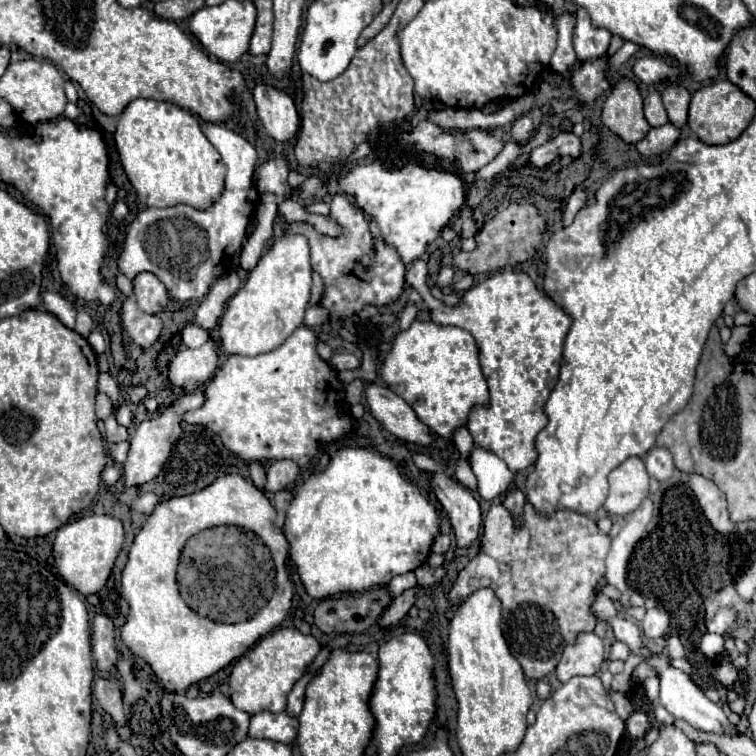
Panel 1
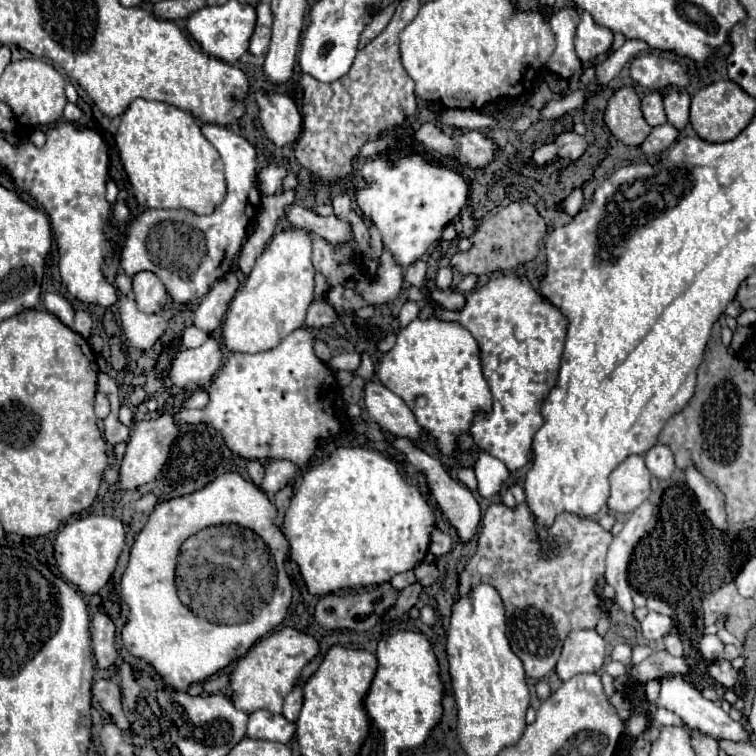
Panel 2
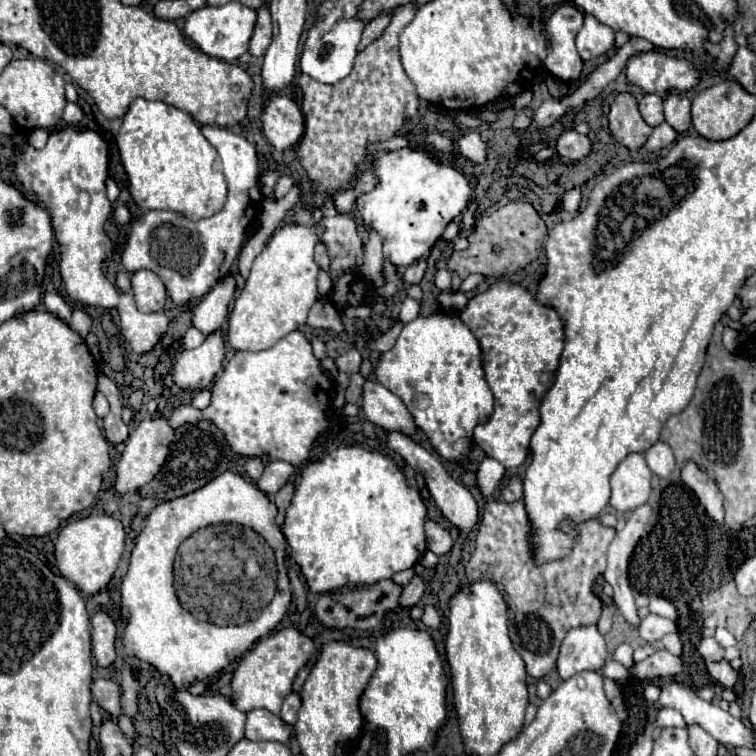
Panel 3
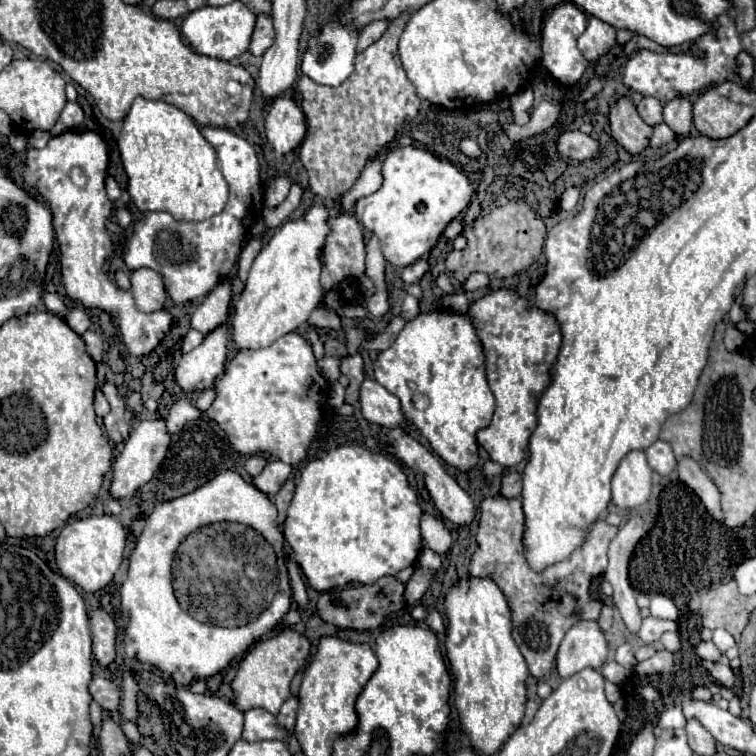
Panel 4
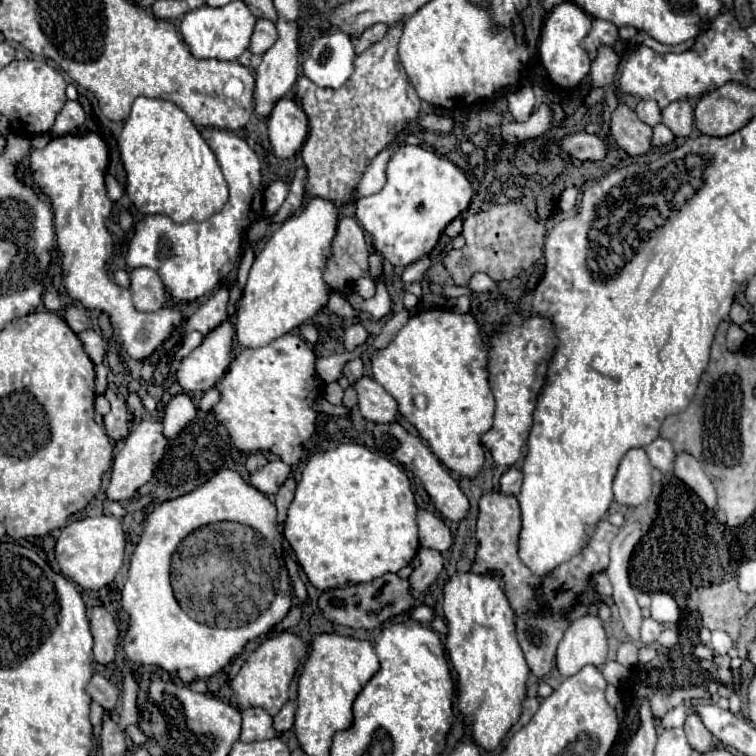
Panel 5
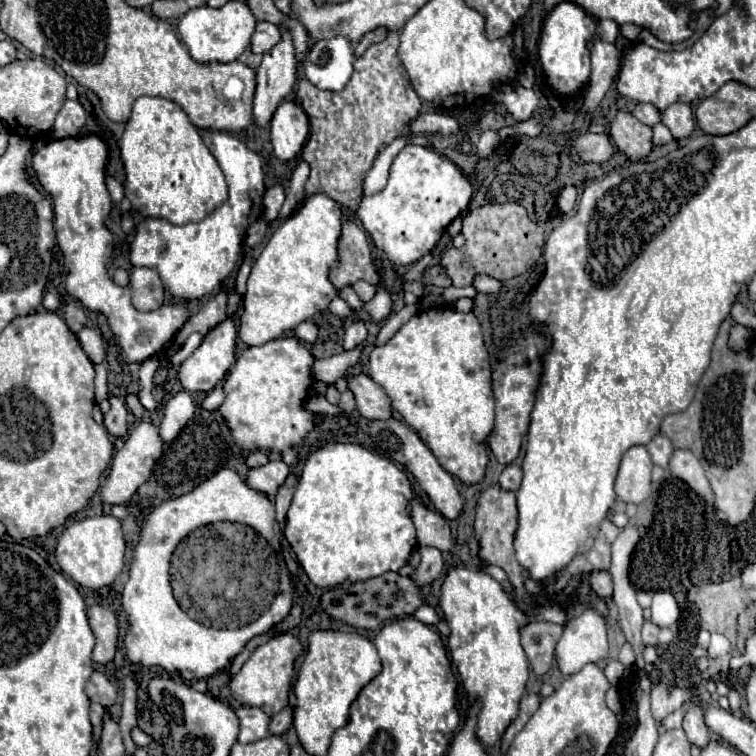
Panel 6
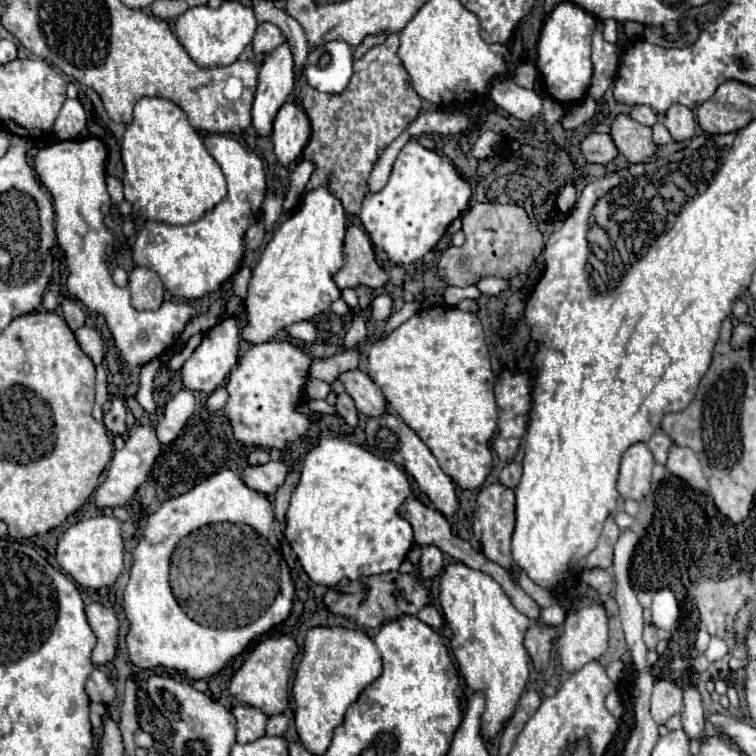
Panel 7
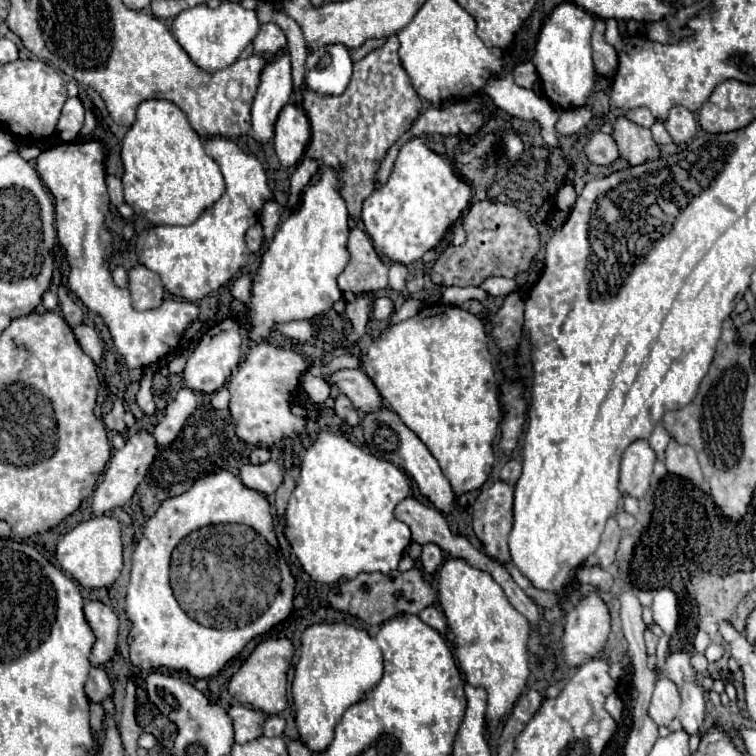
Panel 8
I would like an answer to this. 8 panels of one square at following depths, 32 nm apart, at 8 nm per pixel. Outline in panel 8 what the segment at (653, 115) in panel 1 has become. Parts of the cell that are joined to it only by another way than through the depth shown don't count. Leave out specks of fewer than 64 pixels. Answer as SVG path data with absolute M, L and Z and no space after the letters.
M634 108L634 110L628 110L626 112L626 118L628 120L632 120L632 122L636 122L636 124L640 124L640 126L646 126L646 128L650 128L654 122L656 122L656 118L652 116L652 112L648 110L648 108Z

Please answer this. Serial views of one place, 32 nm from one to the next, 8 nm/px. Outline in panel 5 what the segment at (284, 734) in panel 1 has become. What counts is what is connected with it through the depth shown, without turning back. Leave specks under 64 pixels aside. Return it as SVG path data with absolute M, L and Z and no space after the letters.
M248 708L242 712L242 742L256 742L256 740L268 740L282 736L274 728L274 718L264 712L262 708Z

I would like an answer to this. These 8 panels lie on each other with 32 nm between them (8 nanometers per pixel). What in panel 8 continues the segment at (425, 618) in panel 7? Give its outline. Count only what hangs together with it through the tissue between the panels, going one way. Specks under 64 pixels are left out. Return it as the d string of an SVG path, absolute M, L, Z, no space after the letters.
M430 605L423 609L419 617L426 624L432 628L438 630L440 633L446 634L448 631L448 626L446 618L442 612L440 612L434 605Z

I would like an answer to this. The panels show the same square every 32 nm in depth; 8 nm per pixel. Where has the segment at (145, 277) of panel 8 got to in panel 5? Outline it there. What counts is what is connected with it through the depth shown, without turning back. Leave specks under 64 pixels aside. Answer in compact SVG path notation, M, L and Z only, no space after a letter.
M136 268L130 272L132 280L132 298L134 306L140 312L160 310L166 302L166 290L156 270L152 268Z

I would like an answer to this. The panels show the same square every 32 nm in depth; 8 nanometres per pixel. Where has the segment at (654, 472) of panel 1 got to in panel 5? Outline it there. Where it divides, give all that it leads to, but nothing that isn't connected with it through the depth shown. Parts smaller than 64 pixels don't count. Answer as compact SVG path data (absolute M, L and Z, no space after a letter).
M656 438L652 444L646 446L646 454L650 458L650 464L660 470L662 474L668 474L672 472L672 466L674 466L674 450L672 450L672 444L664 438Z

